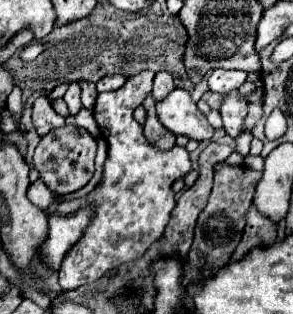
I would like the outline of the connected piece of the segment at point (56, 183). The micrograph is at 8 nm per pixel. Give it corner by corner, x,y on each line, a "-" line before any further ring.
65,124
63,128
55,128
47,136
43,136
43,140
39,142
39,146
35,150
33,162
35,162
35,168
39,170
41,180
53,192
69,194
69,192
75,192
75,190
83,188
93,178
95,152
97,152
97,142
85,128

